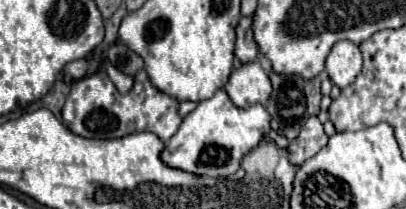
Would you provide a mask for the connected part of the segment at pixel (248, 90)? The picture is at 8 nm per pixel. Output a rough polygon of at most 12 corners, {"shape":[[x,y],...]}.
{"shape":[[258,62],[238,66],[226,84],[238,108],[266,104],[270,78]]}

